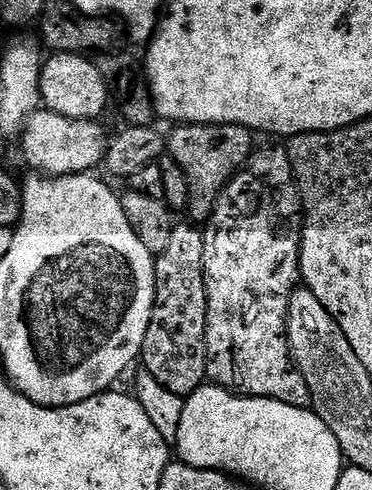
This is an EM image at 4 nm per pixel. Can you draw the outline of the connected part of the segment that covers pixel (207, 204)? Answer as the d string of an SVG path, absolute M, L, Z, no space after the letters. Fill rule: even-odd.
M177 124L167 134L167 154L176 160L187 176L189 189L188 217L208 219L217 206L217 198L234 174L238 173L254 153L254 131L235 124Z

